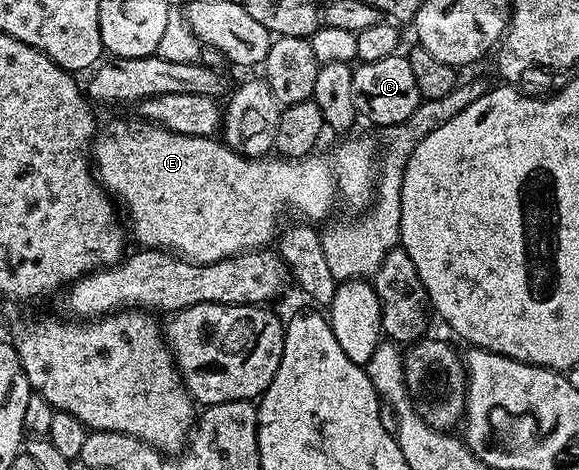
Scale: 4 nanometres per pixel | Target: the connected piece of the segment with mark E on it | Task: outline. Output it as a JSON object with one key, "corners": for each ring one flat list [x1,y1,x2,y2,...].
{"corners":[[135,118,135,120,114,120,111,122,110,125,107,126,106,129,99,131,94,138,94,146,92,149,92,160,93,163,96,165,96,175,102,185,103,188,106,189,107,192,110,193,111,197,117,198,120,201,122,199,121,207,124,209,126,207,126,212,130,215,130,224,128,220,128,228,129,231,132,233,133,239,134,236,136,239,139,240,141,247,146,250,154,249,154,250,165,250,167,252,173,252,182,257,183,260,190,261,191,264,211,264,212,262,220,262,221,260,226,260,229,256,239,256,242,252,253,252,255,250,262,250,267,247,266,244,275,239,276,233,279,231,280,223,278,224,278,219,282,216,282,211,285,210,286,207,295,208,296,211,299,212,299,217,305,218,307,221,310,222,319,222,318,220,322,220,325,218,326,215,329,214,330,211,334,208,334,203,338,200,338,191,342,191,344,195,347,196,348,199,351,200,352,203,355,204,356,207,365,209,367,205,371,203,372,197,375,195,376,192,376,148,369,144,366,140,346,140,343,144,338,144,335,146,331,152,322,152,319,151,317,154,311,154,309,156,304,156,300,160,287,160,285,158,251,158,248,156,241,156,240,153,234,152,232,149,228,147,221,139,218,138,211,138,209,136,189,136,188,134,176,134,172,130,168,130,167,128,161,128,158,124,151,124,148,120,143,120,141,118]]}

